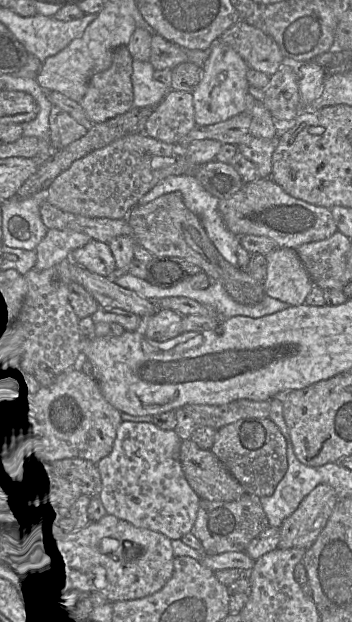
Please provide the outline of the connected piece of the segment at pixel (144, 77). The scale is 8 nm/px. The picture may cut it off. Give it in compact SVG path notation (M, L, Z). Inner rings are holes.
M133 59L132 69L133 107L156 107L170 88L154 78L155 70L149 61Z

